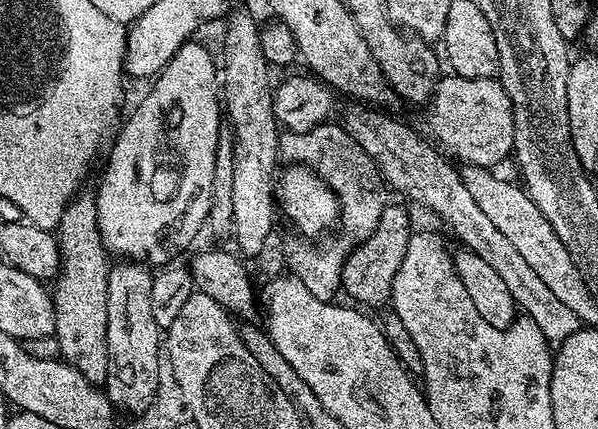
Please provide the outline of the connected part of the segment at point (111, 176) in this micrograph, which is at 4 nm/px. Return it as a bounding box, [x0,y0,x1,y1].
[94,42,221,266]

